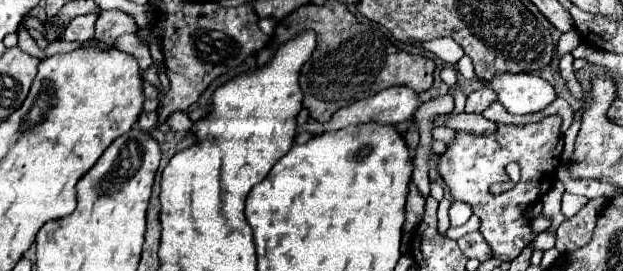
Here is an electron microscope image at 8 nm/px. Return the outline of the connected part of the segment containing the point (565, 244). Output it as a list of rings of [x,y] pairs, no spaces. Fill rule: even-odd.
[[[593,199],[577,215],[573,215],[571,219],[565,219],[559,225],[557,243],[555,243],[559,253],[575,251],[577,247],[583,247],[585,243],[589,243],[589,239],[593,235],[595,219],[603,205],[605,205],[605,199]]]

